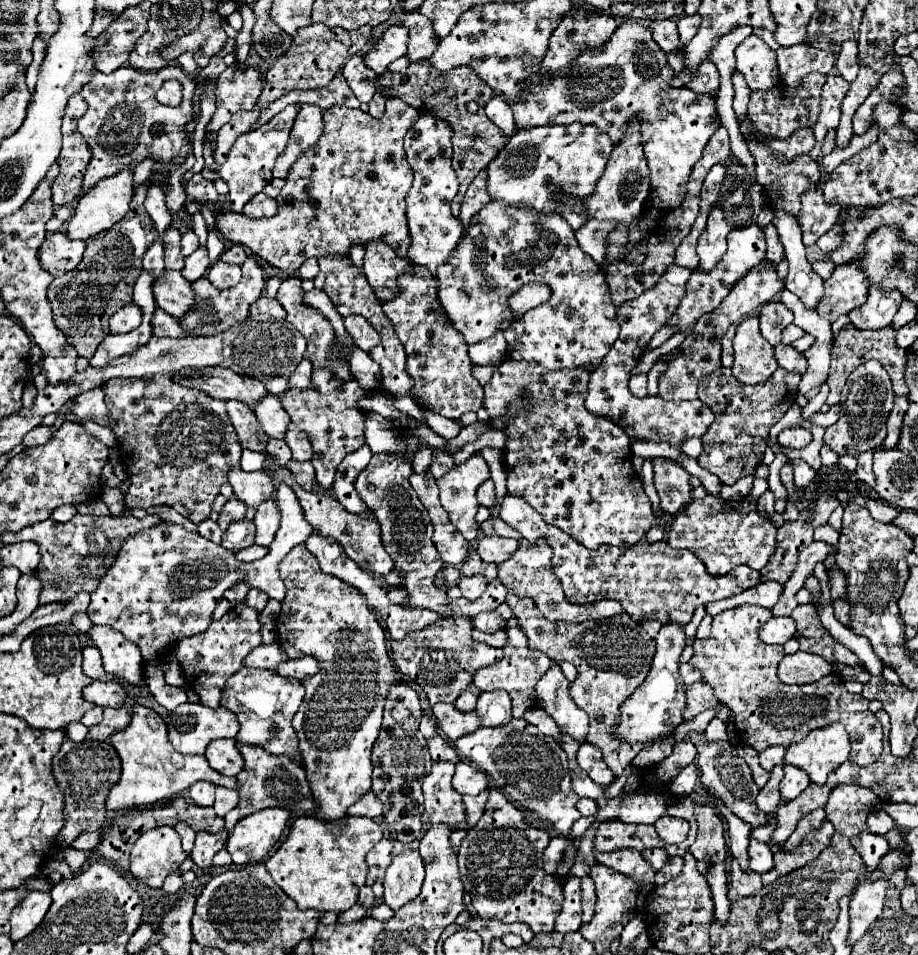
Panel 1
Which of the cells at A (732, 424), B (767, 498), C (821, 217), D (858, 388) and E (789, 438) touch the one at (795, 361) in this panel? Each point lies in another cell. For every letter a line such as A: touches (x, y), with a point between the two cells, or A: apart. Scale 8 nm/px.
A: touches (789, 371)
B: apart
C: apart
D: apart
E: apart

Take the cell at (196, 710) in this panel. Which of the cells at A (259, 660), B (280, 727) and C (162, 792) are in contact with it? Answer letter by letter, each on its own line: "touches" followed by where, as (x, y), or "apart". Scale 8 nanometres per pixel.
A: apart
B: touches (236, 717)
C: touches (171, 741)

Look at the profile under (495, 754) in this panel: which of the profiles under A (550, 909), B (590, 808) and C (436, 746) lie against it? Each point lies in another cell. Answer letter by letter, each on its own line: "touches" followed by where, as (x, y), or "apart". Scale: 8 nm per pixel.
A: touches (510, 800)
B: touches (577, 807)
C: touches (456, 751)

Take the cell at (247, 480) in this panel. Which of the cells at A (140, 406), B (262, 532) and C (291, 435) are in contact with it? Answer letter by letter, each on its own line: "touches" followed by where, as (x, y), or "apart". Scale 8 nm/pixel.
A: touches (229, 471)
B: touches (265, 500)
C: apart

